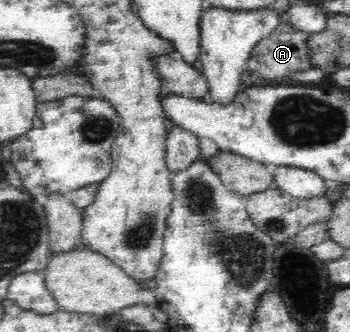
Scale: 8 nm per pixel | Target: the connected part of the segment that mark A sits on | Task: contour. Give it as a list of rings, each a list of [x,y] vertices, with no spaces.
[[[283,20],[271,35],[257,43],[246,61],[246,69],[259,80],[258,85],[273,87],[293,85],[293,81],[299,73],[306,73],[315,67],[313,56],[311,56],[311,47],[309,47],[309,37],[311,37],[310,33],[295,28],[295,24],[291,20]]]

